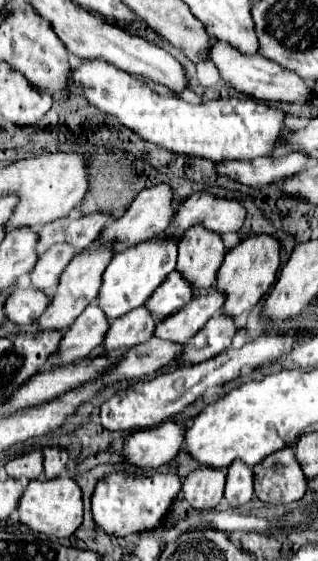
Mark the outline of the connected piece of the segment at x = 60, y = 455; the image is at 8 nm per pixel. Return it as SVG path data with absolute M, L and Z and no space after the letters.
M45 447L43 449L43 457L45 457L45 475L47 479L53 479L53 477L59 477L65 467L67 467L67 461L69 461L69 449L65 447Z

